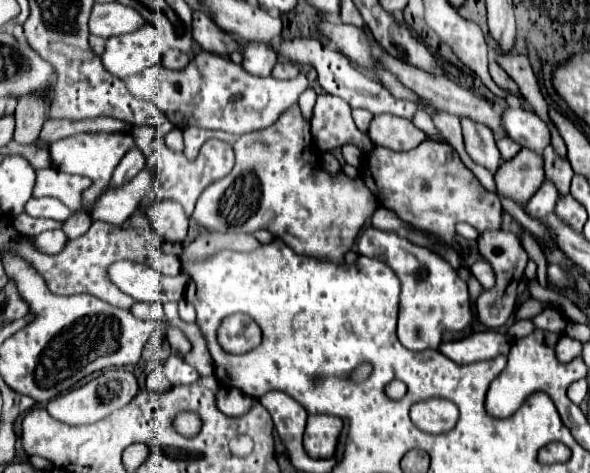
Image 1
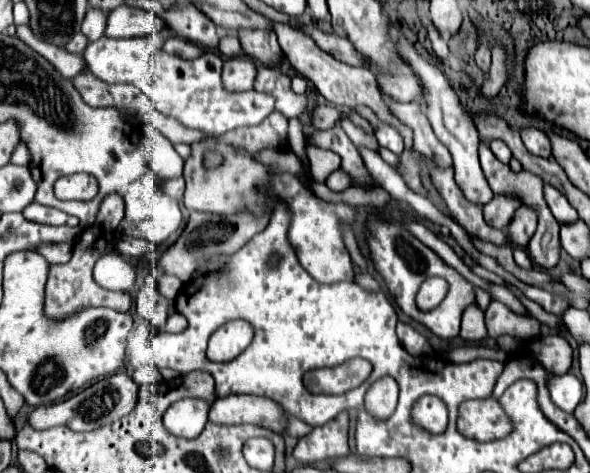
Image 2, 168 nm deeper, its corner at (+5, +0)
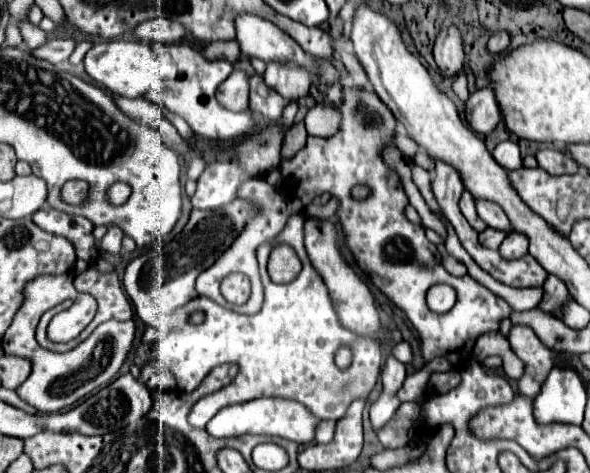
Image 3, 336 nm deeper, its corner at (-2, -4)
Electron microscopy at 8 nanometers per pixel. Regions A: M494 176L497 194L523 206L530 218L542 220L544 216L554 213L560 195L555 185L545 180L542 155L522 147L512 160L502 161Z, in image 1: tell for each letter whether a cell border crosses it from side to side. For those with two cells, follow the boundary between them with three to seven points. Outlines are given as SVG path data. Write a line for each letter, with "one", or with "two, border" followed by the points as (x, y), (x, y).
A: two, border (546, 181), (532, 194), (523, 206)

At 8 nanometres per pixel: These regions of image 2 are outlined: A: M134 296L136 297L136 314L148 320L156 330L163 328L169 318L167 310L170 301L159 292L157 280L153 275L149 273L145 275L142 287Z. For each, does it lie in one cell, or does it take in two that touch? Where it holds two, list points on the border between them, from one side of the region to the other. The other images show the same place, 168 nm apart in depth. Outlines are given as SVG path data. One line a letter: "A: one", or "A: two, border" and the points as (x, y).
A: one

